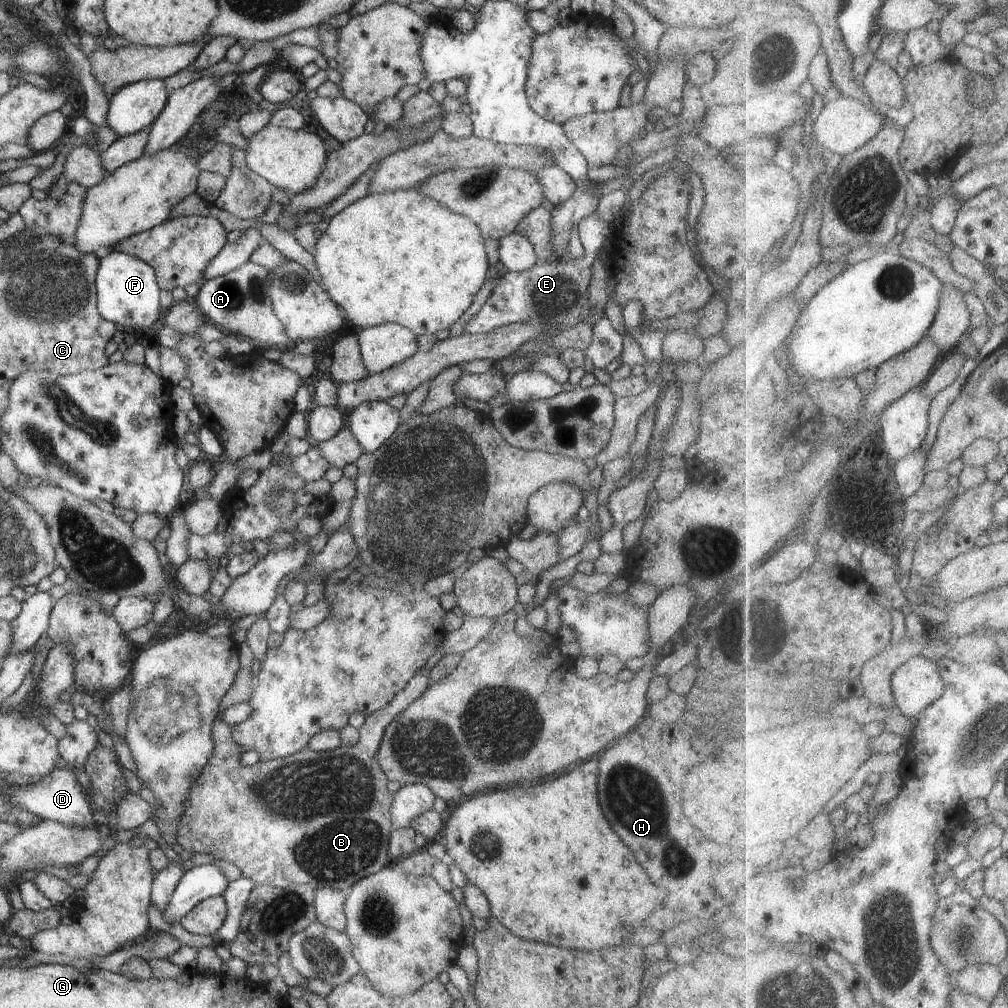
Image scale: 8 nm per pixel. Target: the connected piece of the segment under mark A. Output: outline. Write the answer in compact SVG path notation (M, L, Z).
M248 261L240 268L227 272L225 275L205 281L199 288L197 295L190 300L196 302L197 309L212 325L216 326L224 334L250 339L256 346L259 345L265 348L276 347L283 351L289 350L293 346L291 338L287 335L287 330L278 320L271 307L271 300L268 293L268 281L270 277L270 270L262 264L257 265Z

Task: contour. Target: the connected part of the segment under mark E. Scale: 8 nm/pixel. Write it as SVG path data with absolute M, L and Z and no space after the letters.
M594 211L578 222L578 235L584 246L584 256L577 259L558 259L553 263L537 262L525 271L508 271L496 284L482 309L466 326L466 333L487 333L510 323L545 325L545 331L534 339L547 341L554 335L580 324L585 310L585 296L592 276L592 263L611 234L612 224L600 219Z

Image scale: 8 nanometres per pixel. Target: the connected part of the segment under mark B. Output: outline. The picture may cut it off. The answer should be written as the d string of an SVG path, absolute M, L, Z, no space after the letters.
M244 641L239 644L239 658L240 668L236 673L236 680L232 684L226 696L220 702L218 708L218 715L214 720L212 729L212 740L214 743L213 751L210 758L207 760L206 766L202 769L201 775L193 782L190 794L185 799L185 809L181 818L179 819L179 829L177 832L177 842L183 846L185 850L194 851L195 853L210 853L215 856L216 860L226 860L240 868L241 876L250 879L255 886L270 885L273 887L284 887L290 882L298 882L298 884L310 884L312 888L321 889L328 887L336 889L337 891L347 892L348 889L356 884L359 880L382 870L384 867L391 864L388 847L391 832L394 829L391 821L391 806L393 803L393 795L388 791L387 784L389 780L386 778L384 772L380 768L377 761L377 752L380 748L382 737L384 736L385 728L400 714L405 711L410 704L414 702L422 693L429 688L431 684L431 670L422 667L404 687L403 691L398 692L393 699L379 711L369 714L365 718L365 723L359 728L359 739L354 746L340 745L331 751L316 752L308 748L299 750L296 754L290 755L283 759L272 759L271 761L259 761L252 766L246 767L241 763L241 758L244 756L244 751L232 740L231 727L224 719L222 719L224 712L229 706L232 706L243 701L248 701L252 697L254 690L255 678L251 674L251 666L253 665L253 658L255 658L253 650Z

